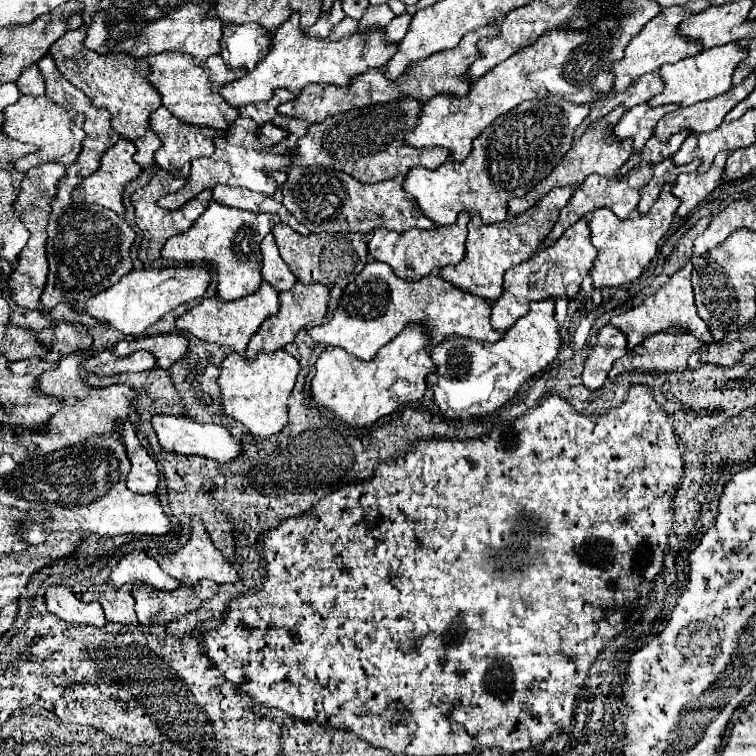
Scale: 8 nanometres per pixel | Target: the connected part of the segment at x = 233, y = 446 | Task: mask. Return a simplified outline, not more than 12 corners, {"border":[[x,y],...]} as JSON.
{"border":[[152,418],[162,448],[232,462],[240,440],[222,424]]}

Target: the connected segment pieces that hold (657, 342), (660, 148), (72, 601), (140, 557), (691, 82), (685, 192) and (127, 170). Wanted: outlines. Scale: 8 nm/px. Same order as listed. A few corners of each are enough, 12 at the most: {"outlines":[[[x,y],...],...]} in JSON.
{"outlines":[[[674,326],[618,358],[614,380],[630,370],[682,372],[704,342]],[[690,130],[674,134],[668,142],[656,136],[646,142],[642,152],[632,154],[620,168],[620,176],[644,162],[658,164],[676,154]],[[52,586],[46,604],[72,626],[108,624],[98,602],[82,602],[66,586]],[[142,550],[122,556],[110,578],[118,588],[146,584],[170,592],[180,586]],[[738,42],[664,64],[652,106],[690,106],[732,88]],[[728,152],[702,174],[680,174],[672,192],[686,216],[720,184]],[[120,138],[98,172],[82,180],[74,202],[124,214],[122,194],[142,168],[136,146]]]}

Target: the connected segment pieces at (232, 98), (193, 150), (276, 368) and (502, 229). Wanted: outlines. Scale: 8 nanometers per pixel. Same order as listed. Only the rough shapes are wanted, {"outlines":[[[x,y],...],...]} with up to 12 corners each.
{"outlines":[[[290,16],[272,50],[222,96],[236,108],[276,88],[346,86],[384,66],[398,44],[384,28],[310,38]],[[164,106],[152,114],[162,148],[154,160],[188,176],[194,158],[214,152],[222,132],[194,126]],[[284,348],[228,354],[224,412],[254,436],[288,424],[300,366]],[[578,186],[504,220],[468,222],[468,250],[440,276],[498,300],[504,272],[536,254]]]}

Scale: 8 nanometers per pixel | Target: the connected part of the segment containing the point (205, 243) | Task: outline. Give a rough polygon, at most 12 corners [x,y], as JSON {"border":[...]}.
{"border":[[212,200],[168,260],[218,270],[218,296],[236,300],[262,282],[260,242],[280,224]]}

